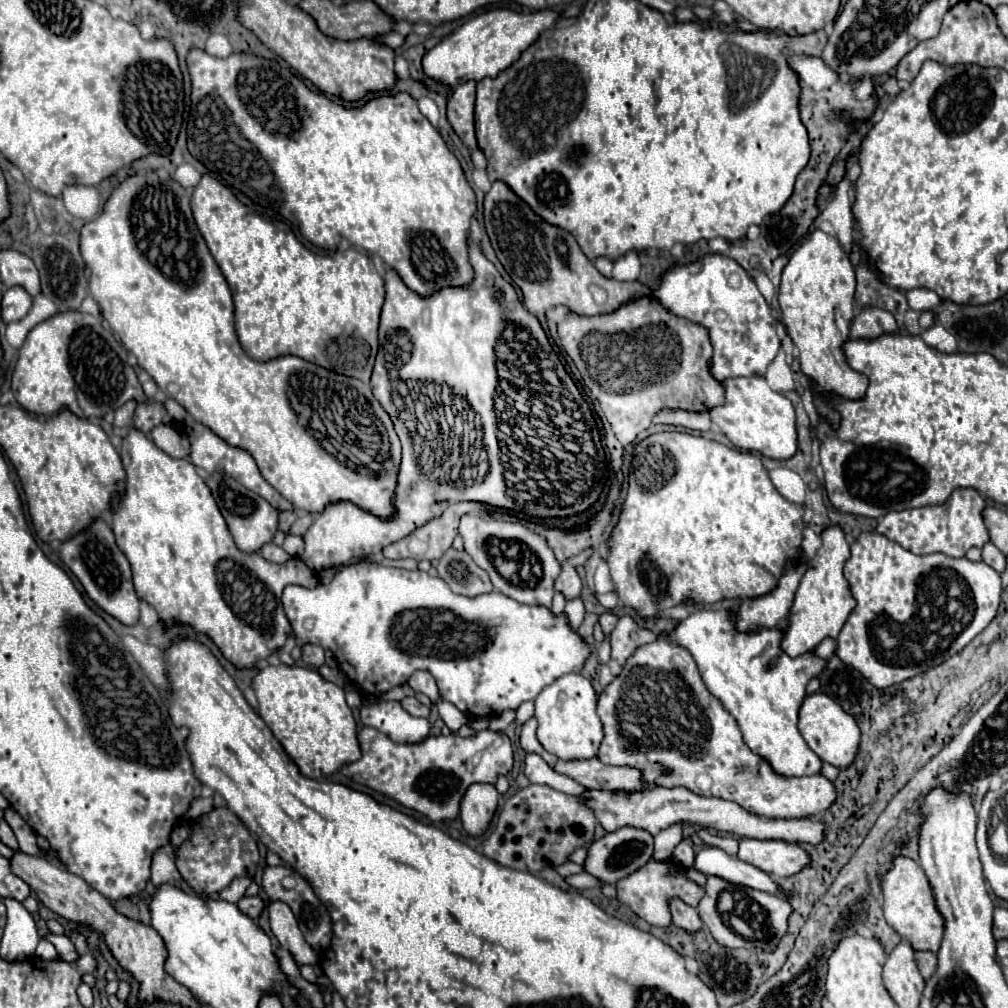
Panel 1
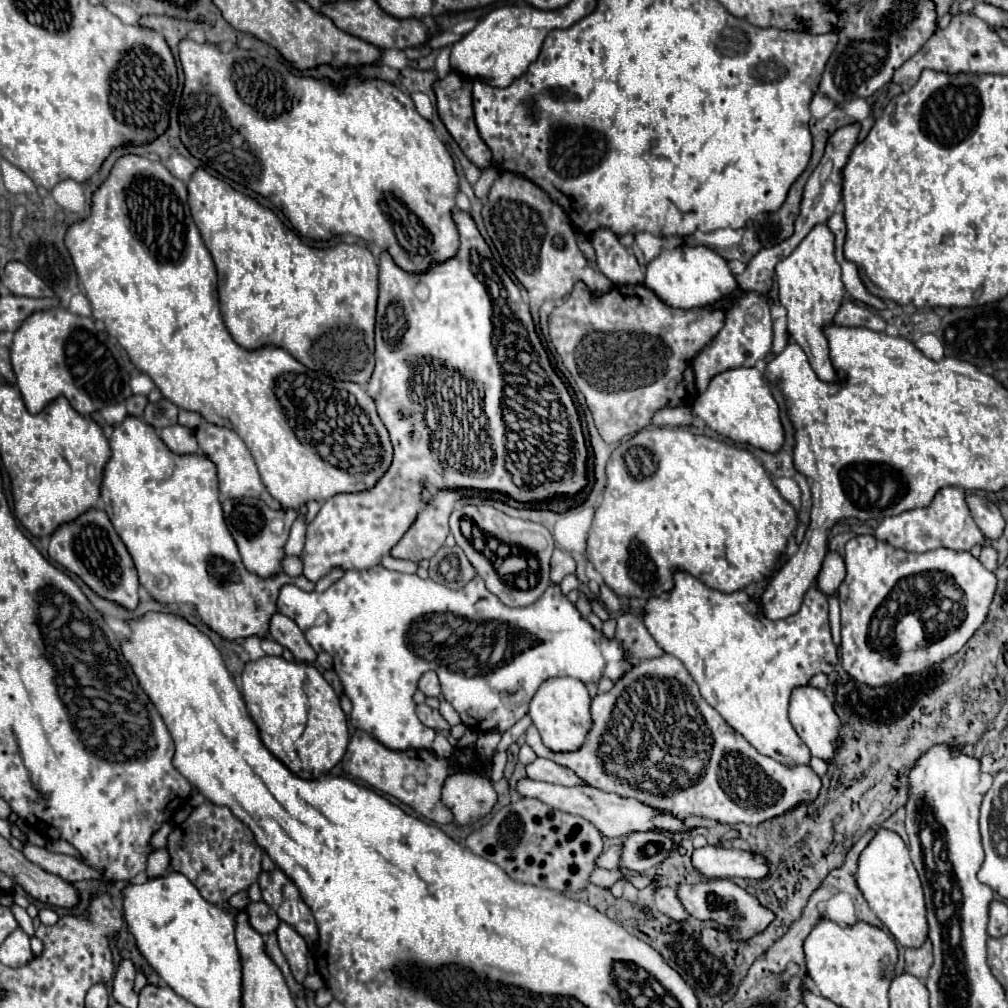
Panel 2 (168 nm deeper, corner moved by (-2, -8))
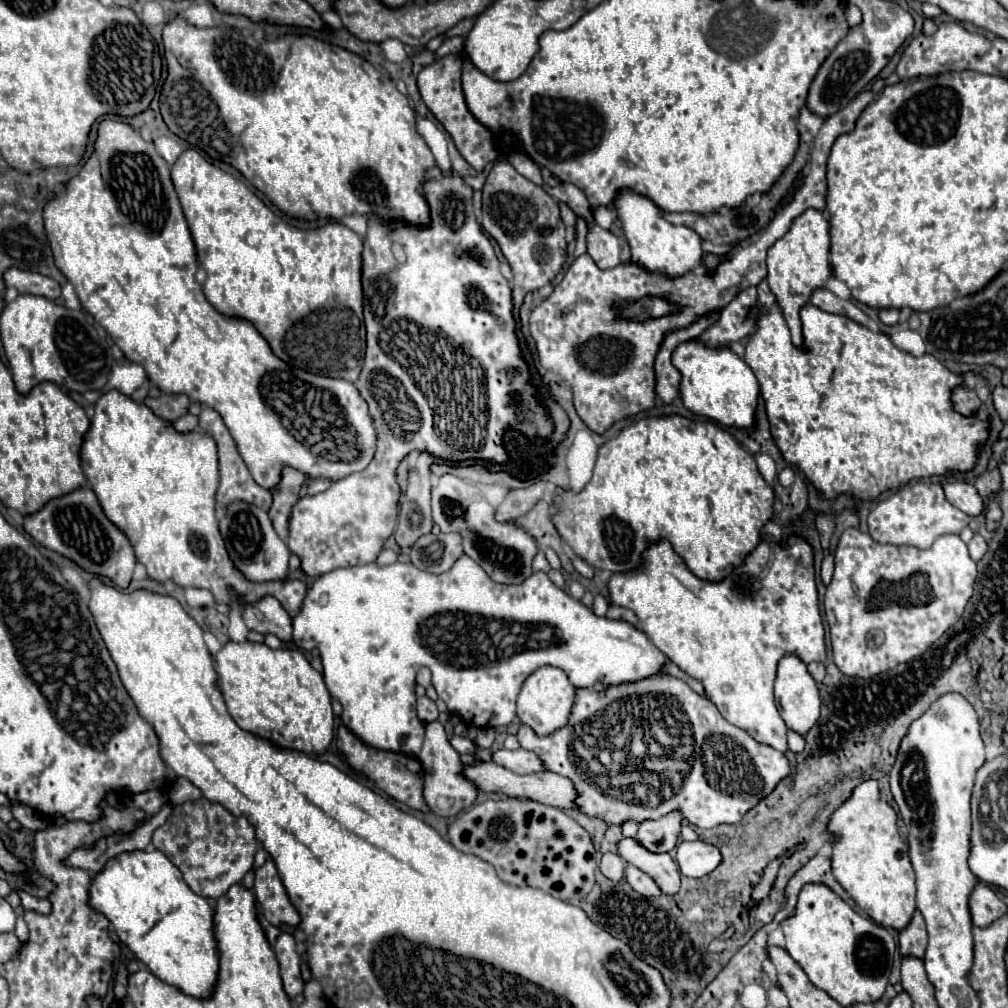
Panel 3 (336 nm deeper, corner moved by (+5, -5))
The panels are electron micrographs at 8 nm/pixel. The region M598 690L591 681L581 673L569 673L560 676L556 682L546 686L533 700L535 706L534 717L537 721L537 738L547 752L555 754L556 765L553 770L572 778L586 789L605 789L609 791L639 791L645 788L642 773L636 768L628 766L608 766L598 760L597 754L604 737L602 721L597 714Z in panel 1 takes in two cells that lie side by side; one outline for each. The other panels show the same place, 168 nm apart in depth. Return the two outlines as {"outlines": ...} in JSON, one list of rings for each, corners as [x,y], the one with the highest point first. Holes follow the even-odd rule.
{"outlines":[[[[581,673],[564,674],[546,686],[533,700],[537,738],[543,748],[561,760],[596,758],[604,737],[602,721],[597,714],[597,701],[597,688]]],[[[598,757],[584,760],[557,759],[553,770],[572,778],[586,789],[639,791],[645,788],[642,773],[628,766],[608,766]]]]}

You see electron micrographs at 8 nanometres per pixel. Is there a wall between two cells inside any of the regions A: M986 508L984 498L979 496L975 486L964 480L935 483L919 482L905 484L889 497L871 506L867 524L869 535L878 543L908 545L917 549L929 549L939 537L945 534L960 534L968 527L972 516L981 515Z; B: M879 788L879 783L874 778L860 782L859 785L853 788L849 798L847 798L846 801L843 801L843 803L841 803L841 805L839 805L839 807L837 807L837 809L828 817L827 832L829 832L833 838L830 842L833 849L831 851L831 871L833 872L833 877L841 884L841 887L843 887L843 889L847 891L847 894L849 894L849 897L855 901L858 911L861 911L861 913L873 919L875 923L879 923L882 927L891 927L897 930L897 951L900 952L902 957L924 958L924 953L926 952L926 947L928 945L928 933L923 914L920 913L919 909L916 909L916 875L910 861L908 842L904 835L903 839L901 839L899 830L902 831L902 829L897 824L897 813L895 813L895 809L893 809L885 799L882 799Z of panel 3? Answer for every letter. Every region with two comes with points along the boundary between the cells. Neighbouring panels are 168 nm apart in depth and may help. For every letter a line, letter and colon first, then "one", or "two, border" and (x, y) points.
A: two, border (941, 481), (944, 496), (952, 504), (971, 516)
B: two, border (916, 909), (911, 914), (906, 925), (897, 931)

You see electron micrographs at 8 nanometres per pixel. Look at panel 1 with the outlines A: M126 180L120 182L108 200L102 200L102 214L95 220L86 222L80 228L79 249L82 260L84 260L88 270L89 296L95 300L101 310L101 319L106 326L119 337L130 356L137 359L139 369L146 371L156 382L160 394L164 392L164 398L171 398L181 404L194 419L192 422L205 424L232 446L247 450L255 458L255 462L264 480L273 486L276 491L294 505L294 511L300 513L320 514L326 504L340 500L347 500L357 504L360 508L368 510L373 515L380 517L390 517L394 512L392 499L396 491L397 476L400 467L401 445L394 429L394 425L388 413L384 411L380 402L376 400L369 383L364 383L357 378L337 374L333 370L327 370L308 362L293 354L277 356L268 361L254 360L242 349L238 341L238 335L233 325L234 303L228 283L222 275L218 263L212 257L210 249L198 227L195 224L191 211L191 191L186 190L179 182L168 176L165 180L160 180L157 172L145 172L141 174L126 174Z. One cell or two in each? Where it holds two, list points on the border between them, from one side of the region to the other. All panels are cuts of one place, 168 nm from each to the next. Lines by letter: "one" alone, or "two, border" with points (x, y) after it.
A: one

